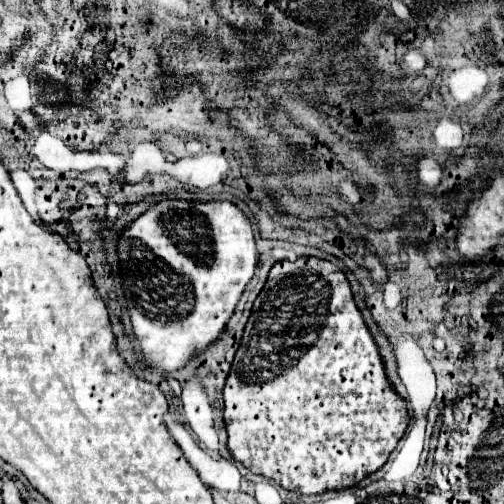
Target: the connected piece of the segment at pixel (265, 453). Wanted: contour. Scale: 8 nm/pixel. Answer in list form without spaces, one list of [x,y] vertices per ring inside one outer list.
[[[298,257],[296,261],[284,259],[284,261],[278,261],[270,269],[268,281],[266,281],[264,289],[260,291],[260,295],[256,297],[250,319],[244,327],[244,335],[242,335],[240,347],[234,355],[232,369],[226,377],[222,395],[224,395],[224,423],[226,423],[226,431],[228,431],[228,451],[230,451],[232,459],[240,461],[252,473],[264,475],[264,477],[276,481],[278,485],[282,485],[284,489],[296,491],[302,495],[318,495],[324,491],[342,491],[342,489],[350,489],[350,487],[358,485],[362,479],[366,479],[370,473],[378,471],[386,463],[388,455],[394,451],[396,443],[400,441],[408,423],[412,421],[412,417],[408,415],[406,399],[402,399],[388,381],[386,367],[380,357],[378,345],[376,345],[360,309],[354,303],[352,287],[348,283],[344,271],[340,271],[332,261],[318,259],[318,257]]]

